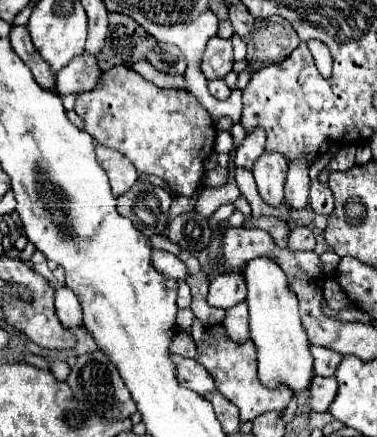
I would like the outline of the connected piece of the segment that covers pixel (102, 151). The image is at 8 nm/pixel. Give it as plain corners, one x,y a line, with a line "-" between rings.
96,145
96,159
100,161
100,165
110,177
114,197
120,197
124,191
128,191
128,187
132,187
132,183
136,183
138,179
136,167
120,151
104,147
104,145

